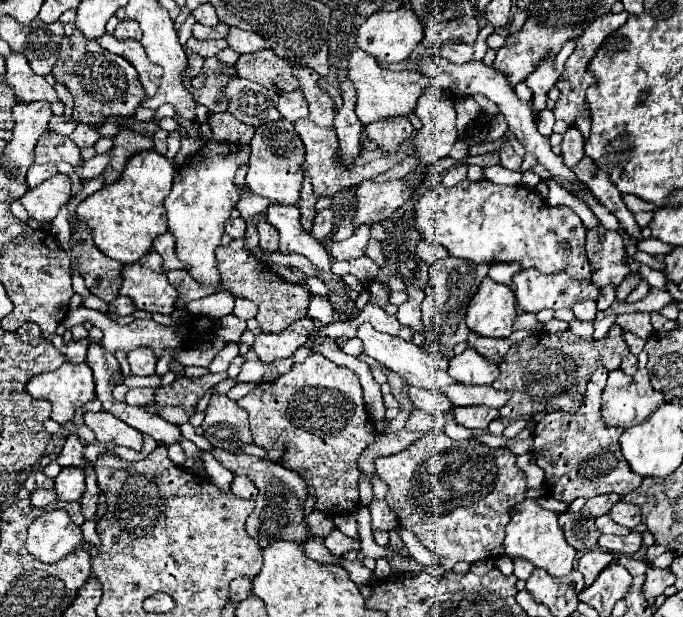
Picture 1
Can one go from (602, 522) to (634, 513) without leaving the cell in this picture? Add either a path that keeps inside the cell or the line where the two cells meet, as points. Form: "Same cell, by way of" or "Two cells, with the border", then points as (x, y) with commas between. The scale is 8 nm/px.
Two cells, with the border (608, 514), (609, 517), (611, 517), (611, 519), (615, 521), (615, 523), (618, 523), (623, 527), (628, 527), (629, 529), (631, 529)

